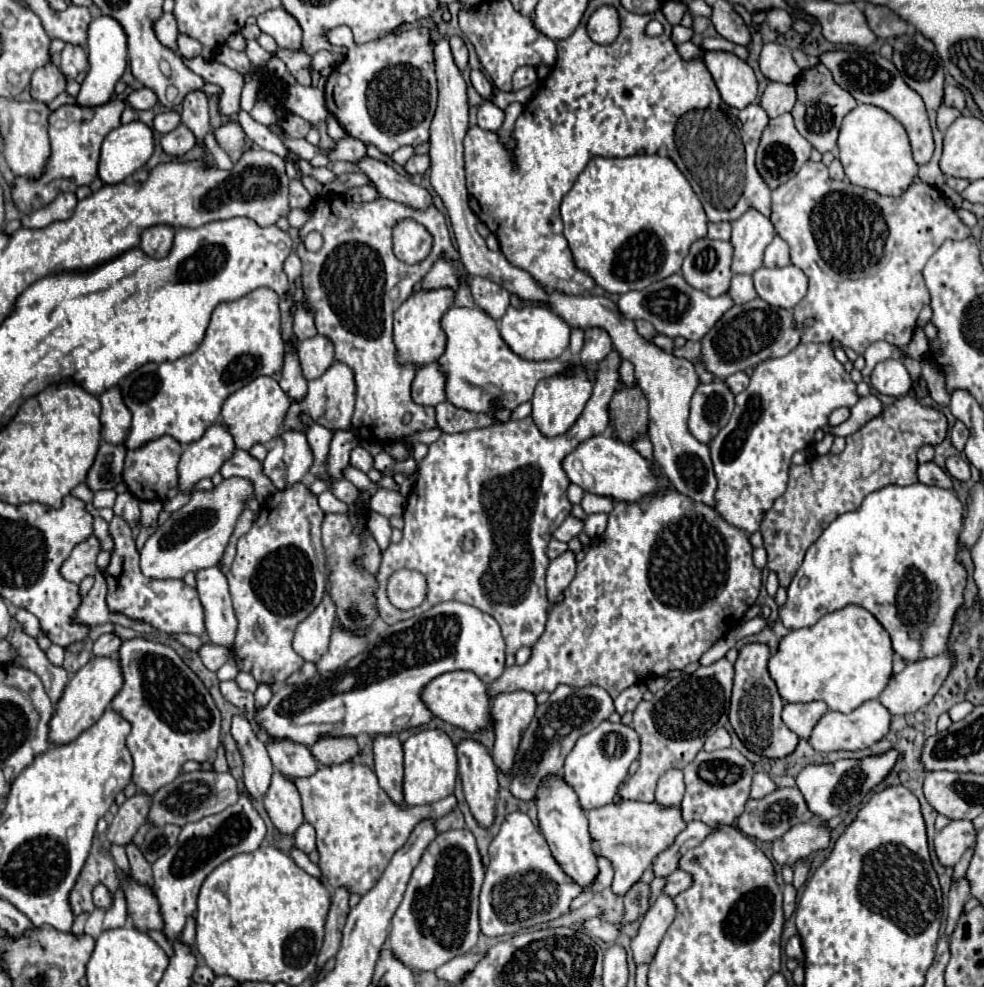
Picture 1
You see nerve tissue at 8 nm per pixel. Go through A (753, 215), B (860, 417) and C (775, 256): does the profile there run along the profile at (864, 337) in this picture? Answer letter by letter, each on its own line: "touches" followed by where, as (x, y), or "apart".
A: touches (773, 225)
B: apart
C: touches (787, 244)

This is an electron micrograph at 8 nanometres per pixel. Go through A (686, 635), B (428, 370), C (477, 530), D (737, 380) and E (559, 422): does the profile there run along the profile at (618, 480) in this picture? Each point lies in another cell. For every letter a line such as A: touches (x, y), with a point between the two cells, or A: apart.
A: touches (644, 499)
B: apart
C: touches (575, 449)
D: apart
E: apart

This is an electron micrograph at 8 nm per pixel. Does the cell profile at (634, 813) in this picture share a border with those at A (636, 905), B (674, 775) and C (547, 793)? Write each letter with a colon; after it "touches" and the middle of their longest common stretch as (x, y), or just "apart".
A: touches (631, 886)
B: touches (665, 807)
C: touches (590, 835)

